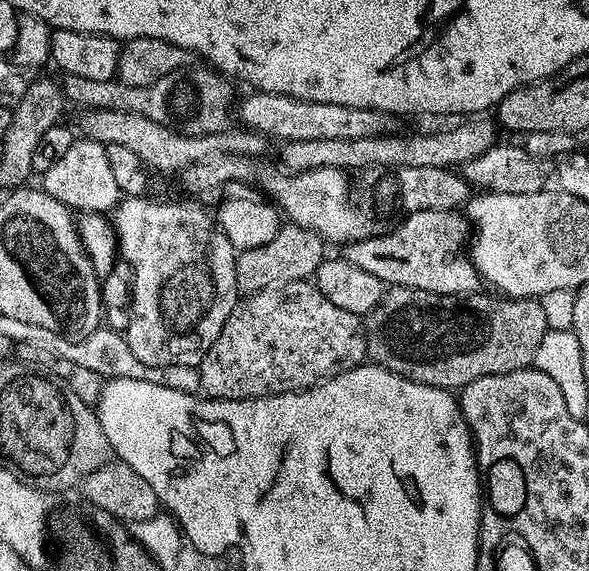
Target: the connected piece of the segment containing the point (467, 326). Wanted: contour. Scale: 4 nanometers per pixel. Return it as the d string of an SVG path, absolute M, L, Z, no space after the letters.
M389 287L370 315L364 316L365 354L376 366L423 385L460 389L488 375L521 371L533 363L539 341L549 330L537 299L510 299L492 294L440 295L423 289Z

